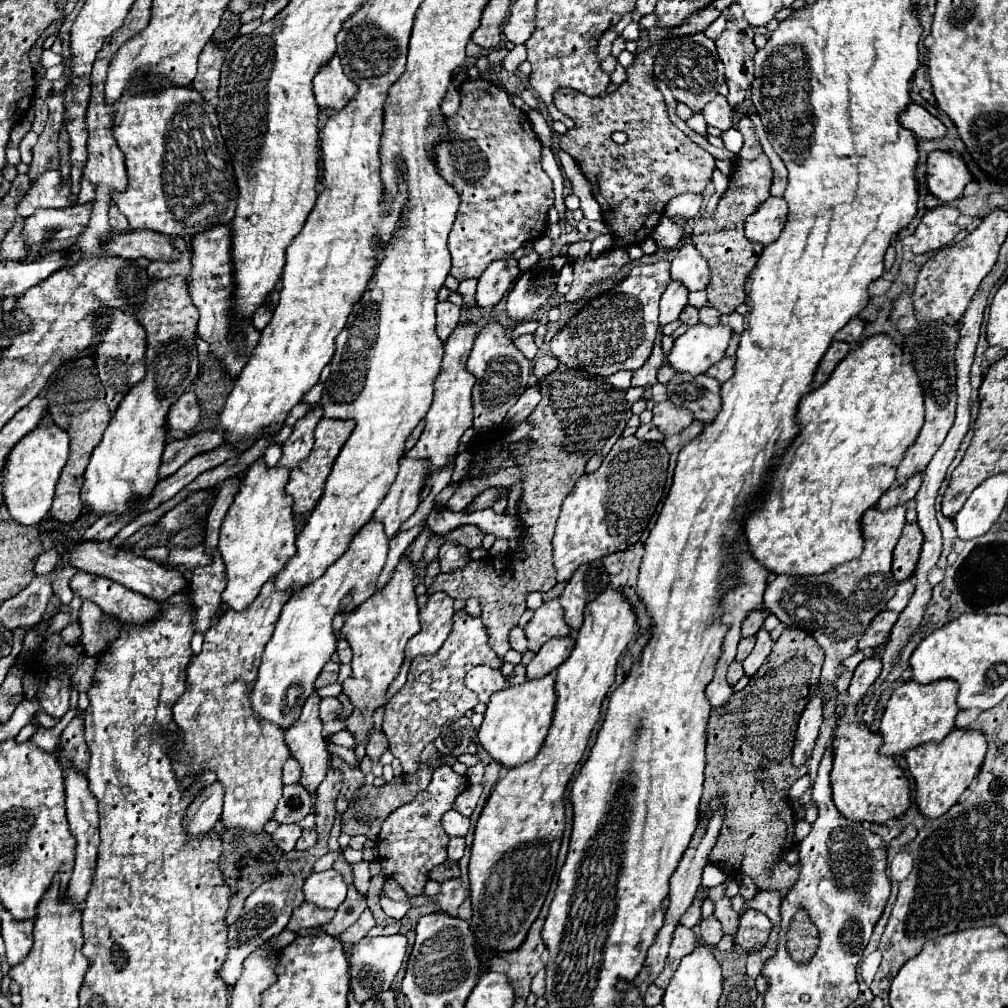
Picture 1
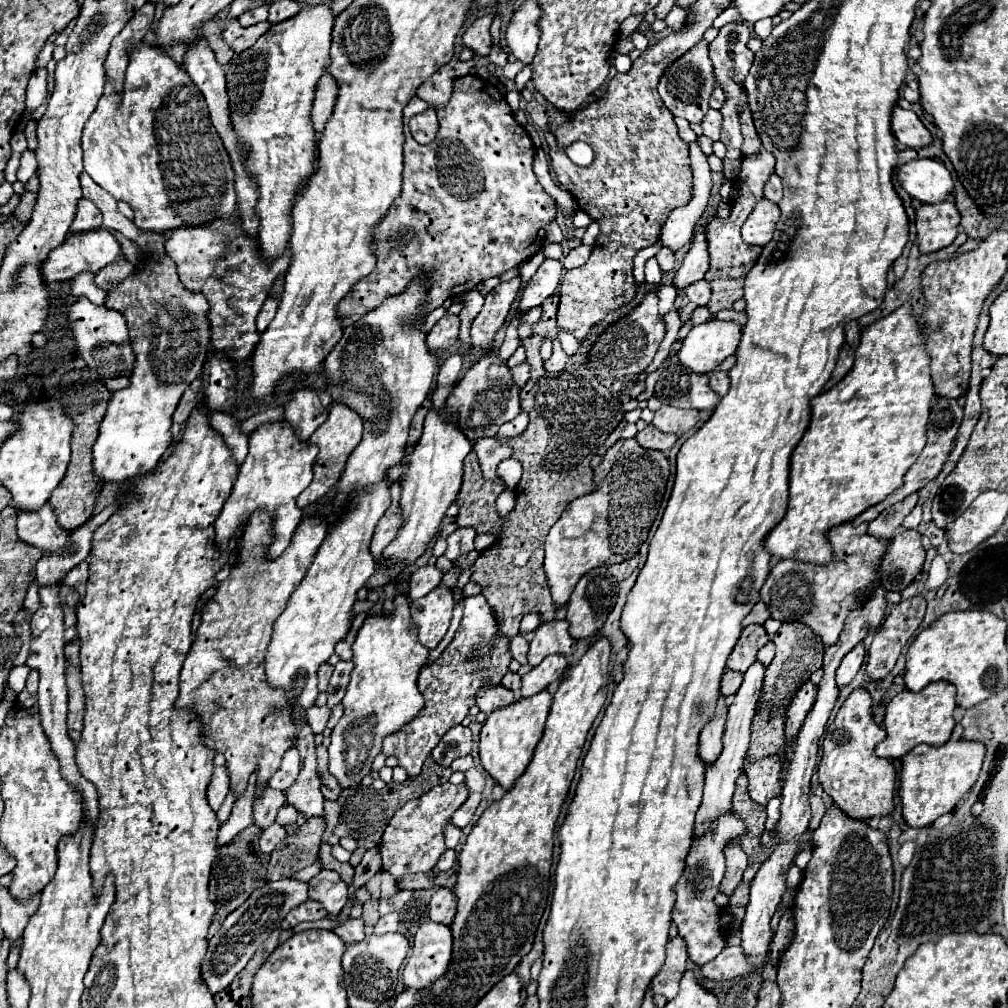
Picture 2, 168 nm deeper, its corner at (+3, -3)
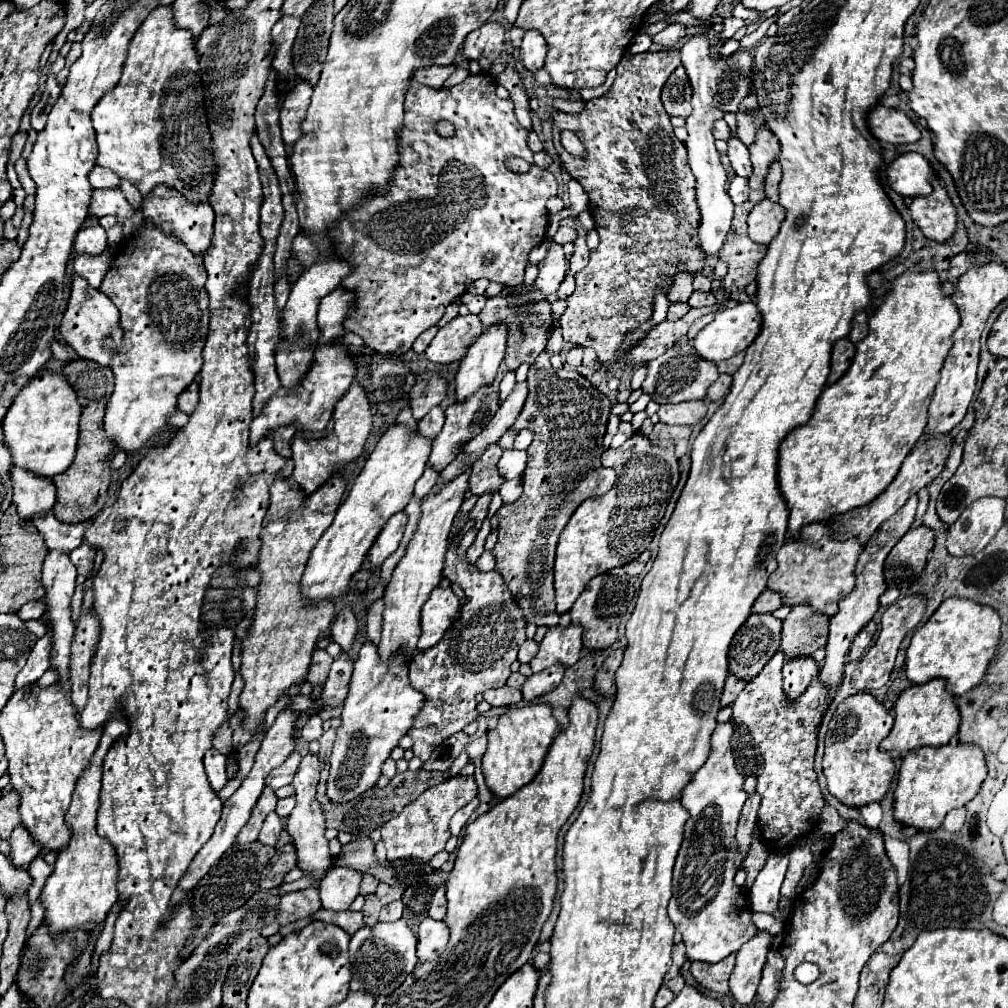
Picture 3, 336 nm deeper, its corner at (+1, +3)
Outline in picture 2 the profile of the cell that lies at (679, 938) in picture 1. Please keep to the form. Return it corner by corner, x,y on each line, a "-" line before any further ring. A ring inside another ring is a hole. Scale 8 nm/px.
676,936
666,946
666,962
664,962
662,970
656,974
656,978
652,980
652,990
656,994
662,994
668,1000
672,1000
678,992
680,978
686,972
686,960
688,960
686,944
680,936

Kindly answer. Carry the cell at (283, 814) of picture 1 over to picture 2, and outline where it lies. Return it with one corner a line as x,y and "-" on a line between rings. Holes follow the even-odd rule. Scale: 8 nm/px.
266,788
260,798
254,800
254,824
258,828
268,828
276,820
276,812
286,804
286,796
280,790

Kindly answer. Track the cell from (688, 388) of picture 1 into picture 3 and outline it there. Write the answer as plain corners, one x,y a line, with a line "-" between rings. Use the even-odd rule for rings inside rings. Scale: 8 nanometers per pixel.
686,344
682,348
670,348
656,360
648,362
648,376
642,384
642,390
652,396
658,404
678,404
682,400
704,400
708,388
718,378
716,364
700,358
696,350

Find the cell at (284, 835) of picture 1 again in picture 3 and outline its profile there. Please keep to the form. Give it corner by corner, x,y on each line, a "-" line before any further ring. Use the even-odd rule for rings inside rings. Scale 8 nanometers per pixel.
272,812
272,814
268,814
268,818
266,818
264,824
262,824
262,830
260,830
260,834
258,834
258,842
268,844
268,846
276,846
278,836
280,836
282,830
284,830
282,820
278,818
276,812

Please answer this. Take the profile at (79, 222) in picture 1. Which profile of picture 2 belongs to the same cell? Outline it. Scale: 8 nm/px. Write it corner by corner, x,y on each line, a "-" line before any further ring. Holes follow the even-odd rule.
82,198
78,204
78,214
72,224
72,232
88,232
98,230
102,226
102,214
96,208
96,204
88,198

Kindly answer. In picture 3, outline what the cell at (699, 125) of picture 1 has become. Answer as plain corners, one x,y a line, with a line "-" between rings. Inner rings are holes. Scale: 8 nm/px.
678,264
678,270
676,270
676,282
668,294
668,300
672,302
688,302
690,294
694,292
692,288
692,274
690,272
682,272
684,264

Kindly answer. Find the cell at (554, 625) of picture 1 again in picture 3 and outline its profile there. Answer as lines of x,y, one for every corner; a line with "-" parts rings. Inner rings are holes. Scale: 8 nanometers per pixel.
552,626
548,628
544,640
540,642
538,654
532,658
532,672
540,672
554,662
562,662
564,666
572,666
578,662
582,654
582,626

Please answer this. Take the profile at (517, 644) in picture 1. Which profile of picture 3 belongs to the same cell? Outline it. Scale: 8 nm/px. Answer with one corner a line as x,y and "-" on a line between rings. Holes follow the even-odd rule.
526,640
522,646
520,646
520,652
518,652
518,660
522,662
522,664
526,664
526,662
530,662
532,658
534,658
534,654
538,652
538,644
534,642
534,640

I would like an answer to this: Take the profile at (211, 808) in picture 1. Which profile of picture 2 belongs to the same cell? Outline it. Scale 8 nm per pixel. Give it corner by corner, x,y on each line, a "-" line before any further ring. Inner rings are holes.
214,768
212,772
212,780
208,784
208,804
212,810
218,810
220,804
224,802
226,794
230,790
230,778
228,778
228,770
222,768

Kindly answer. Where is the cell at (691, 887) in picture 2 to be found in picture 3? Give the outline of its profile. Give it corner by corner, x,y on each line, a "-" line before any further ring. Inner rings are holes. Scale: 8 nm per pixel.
730,722
716,726
710,736
708,760
682,792
682,806
690,812
690,818
684,826
684,842
676,858
672,898
668,904
668,916
682,932
688,958
710,964
720,962
722,952
738,952
746,938
758,932
750,920
746,894
734,884
734,874
742,868
742,856
736,850
734,834
748,794
742,788
744,776
738,774
734,764
730,748
732,734
734,726
-
690,902
704,902
704,906
694,910

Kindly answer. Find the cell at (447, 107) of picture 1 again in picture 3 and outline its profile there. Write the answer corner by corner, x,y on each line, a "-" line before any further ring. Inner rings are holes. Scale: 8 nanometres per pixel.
454,64
450,66
430,66
426,70
418,70
418,74
414,74
414,82
420,82
424,86
430,86
430,88
442,88
444,86
444,80
454,72

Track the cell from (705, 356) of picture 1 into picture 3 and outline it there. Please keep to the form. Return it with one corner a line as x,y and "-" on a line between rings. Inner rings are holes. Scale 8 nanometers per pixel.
746,302
746,304
734,304
728,306
724,310
720,310
714,318
714,322
710,322
708,326
704,326
696,338
692,340
692,346
696,348
696,352
704,358
710,360
714,364
732,358
734,354
746,350
750,346
750,342
754,340
754,336
760,330
760,318
758,318
758,308
754,302

